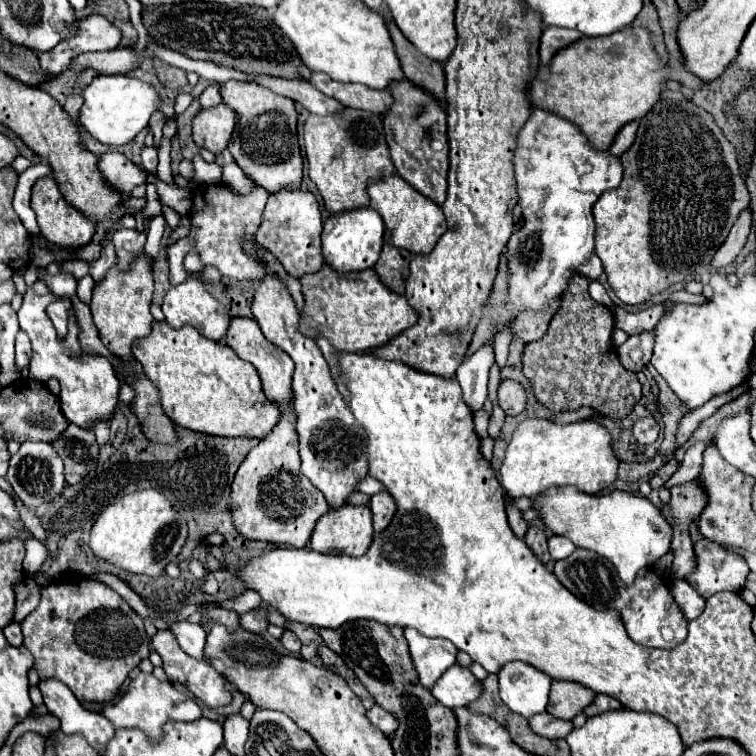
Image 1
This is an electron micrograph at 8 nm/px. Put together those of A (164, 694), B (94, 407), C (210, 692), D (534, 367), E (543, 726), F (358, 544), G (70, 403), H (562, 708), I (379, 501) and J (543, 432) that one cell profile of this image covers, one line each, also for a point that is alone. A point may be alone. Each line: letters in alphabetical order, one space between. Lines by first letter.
A
B G
C
D
E
F
H
I
J

